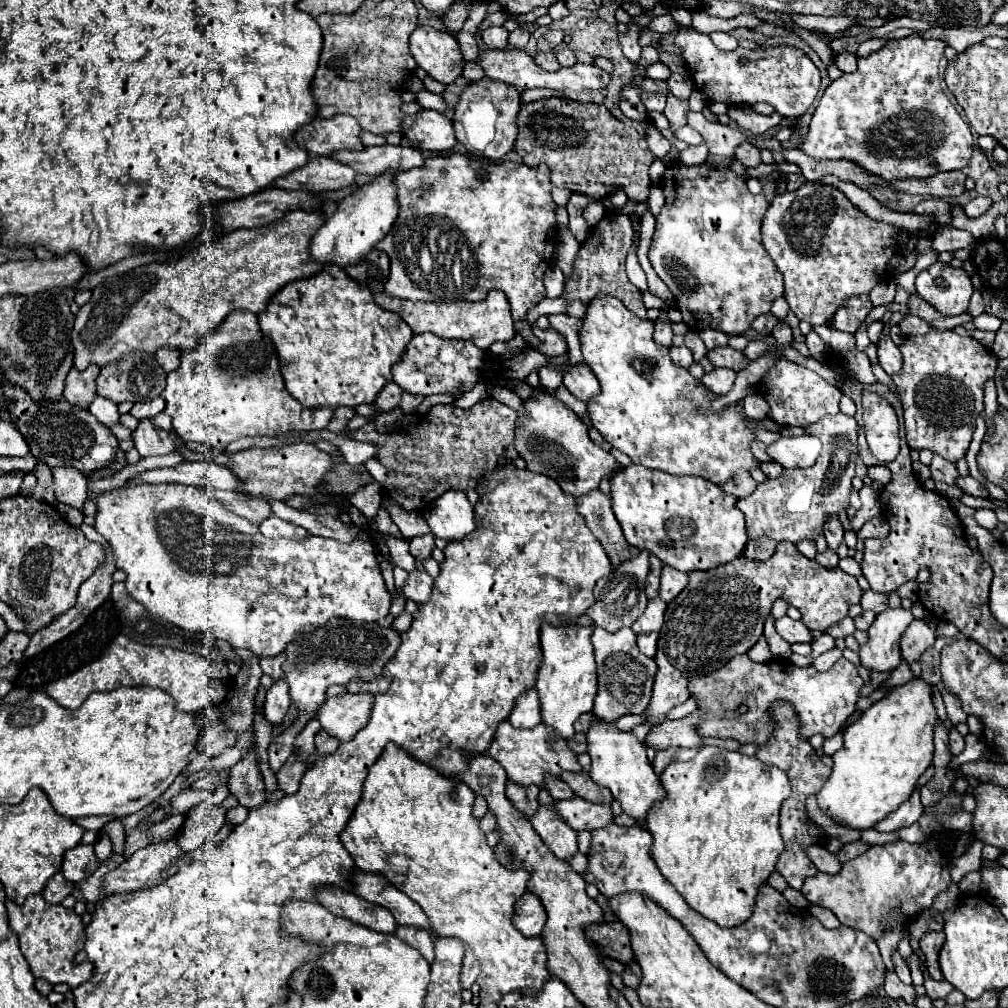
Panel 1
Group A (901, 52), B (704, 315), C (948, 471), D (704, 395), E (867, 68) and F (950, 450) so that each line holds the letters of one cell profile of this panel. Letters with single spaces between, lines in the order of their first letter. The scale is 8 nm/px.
A E
B
C
D
F

